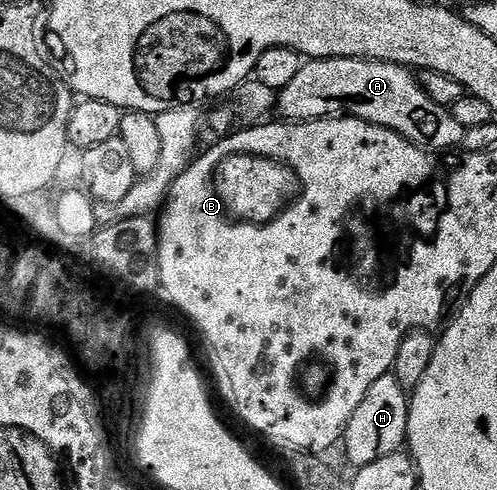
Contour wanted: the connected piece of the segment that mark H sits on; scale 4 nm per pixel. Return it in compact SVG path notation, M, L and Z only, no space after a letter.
M393 375L379 378L367 390L367 398L359 402L359 410L351 414L345 427L343 445L345 456L353 463L354 469L367 466L379 458L387 458L387 454L395 454L406 447L407 418L409 417L409 396L407 389Z

